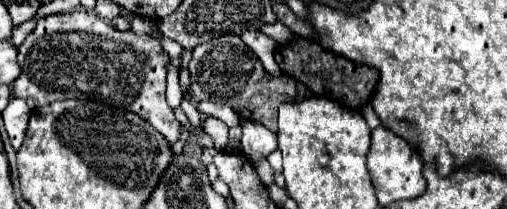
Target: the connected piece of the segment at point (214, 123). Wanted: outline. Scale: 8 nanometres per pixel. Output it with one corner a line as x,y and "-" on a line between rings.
206,118
202,128
212,136
216,150
224,150
228,142
228,126
218,118

